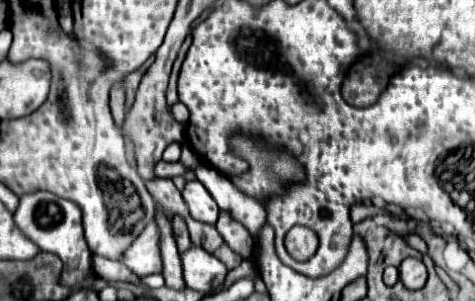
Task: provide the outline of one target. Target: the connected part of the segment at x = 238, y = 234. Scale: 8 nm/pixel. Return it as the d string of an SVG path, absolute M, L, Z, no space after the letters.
M220 213L220 219L216 223L216 229L220 231L222 239L228 243L228 247L232 251L236 251L244 259L250 257L254 240L242 223L230 219L226 213Z

